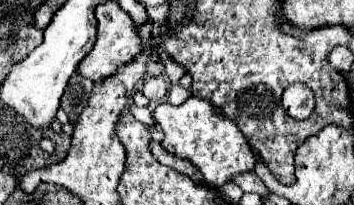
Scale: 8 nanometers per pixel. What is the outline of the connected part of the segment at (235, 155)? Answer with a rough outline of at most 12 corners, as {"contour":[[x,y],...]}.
{"contour":[[161,102],[161,146],[209,186],[253,172],[255,158],[211,102]]}

